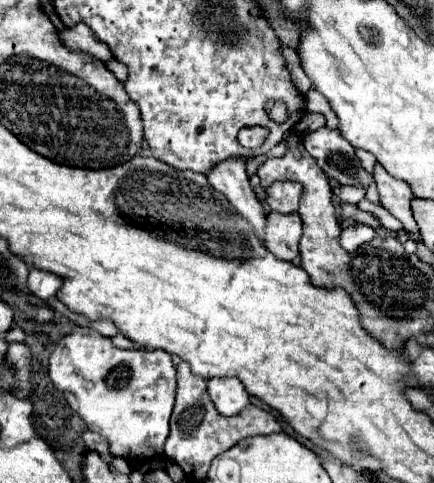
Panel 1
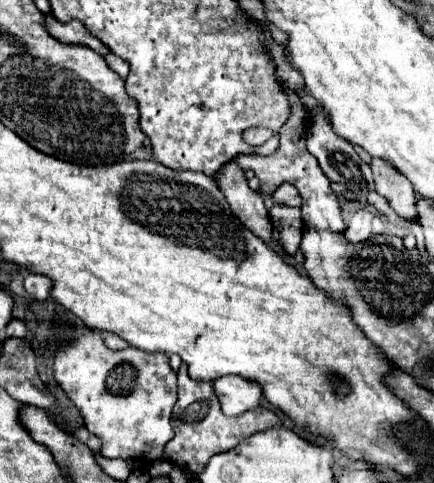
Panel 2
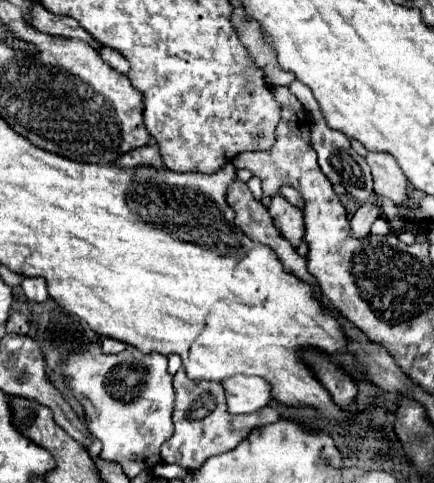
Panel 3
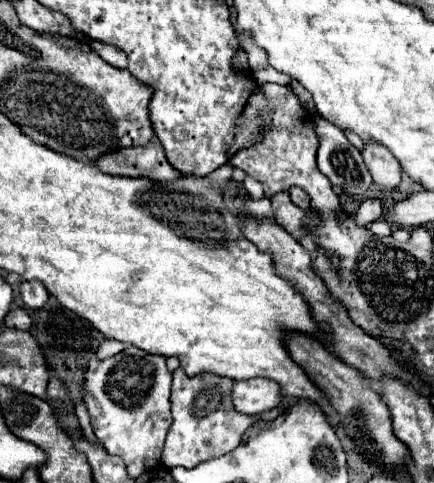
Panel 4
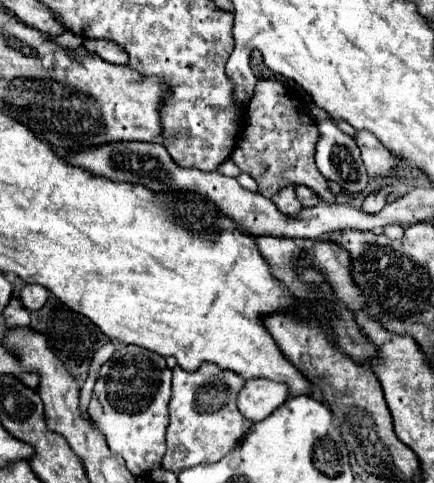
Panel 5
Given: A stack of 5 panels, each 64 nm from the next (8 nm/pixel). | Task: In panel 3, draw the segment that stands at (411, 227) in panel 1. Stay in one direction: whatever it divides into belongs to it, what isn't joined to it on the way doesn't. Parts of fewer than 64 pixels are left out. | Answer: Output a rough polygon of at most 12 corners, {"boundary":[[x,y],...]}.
{"boundary":[[368,152],[374,192],[406,206],[408,180],[396,160]]}

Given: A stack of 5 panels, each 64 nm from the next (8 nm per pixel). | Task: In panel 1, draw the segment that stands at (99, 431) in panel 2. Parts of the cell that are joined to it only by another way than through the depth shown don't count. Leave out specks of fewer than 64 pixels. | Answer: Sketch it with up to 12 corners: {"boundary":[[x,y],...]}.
{"boundary":[[74,328],[48,374],[70,408],[144,462],[164,452],[176,368]]}

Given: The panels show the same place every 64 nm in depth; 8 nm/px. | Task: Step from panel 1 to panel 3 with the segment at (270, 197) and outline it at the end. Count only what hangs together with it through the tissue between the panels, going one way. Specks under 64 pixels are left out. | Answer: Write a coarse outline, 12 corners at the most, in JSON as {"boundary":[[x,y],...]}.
{"boundary":[[282,186],[278,194],[290,204],[304,208],[300,192],[290,186]]}

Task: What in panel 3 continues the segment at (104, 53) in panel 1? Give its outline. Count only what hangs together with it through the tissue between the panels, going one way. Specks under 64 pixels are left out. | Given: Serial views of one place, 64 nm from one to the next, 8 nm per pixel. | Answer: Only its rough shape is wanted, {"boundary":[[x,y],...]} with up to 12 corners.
{"boundary":[[32,4],[32,26],[44,34],[94,40],[74,18],[56,16]]}

